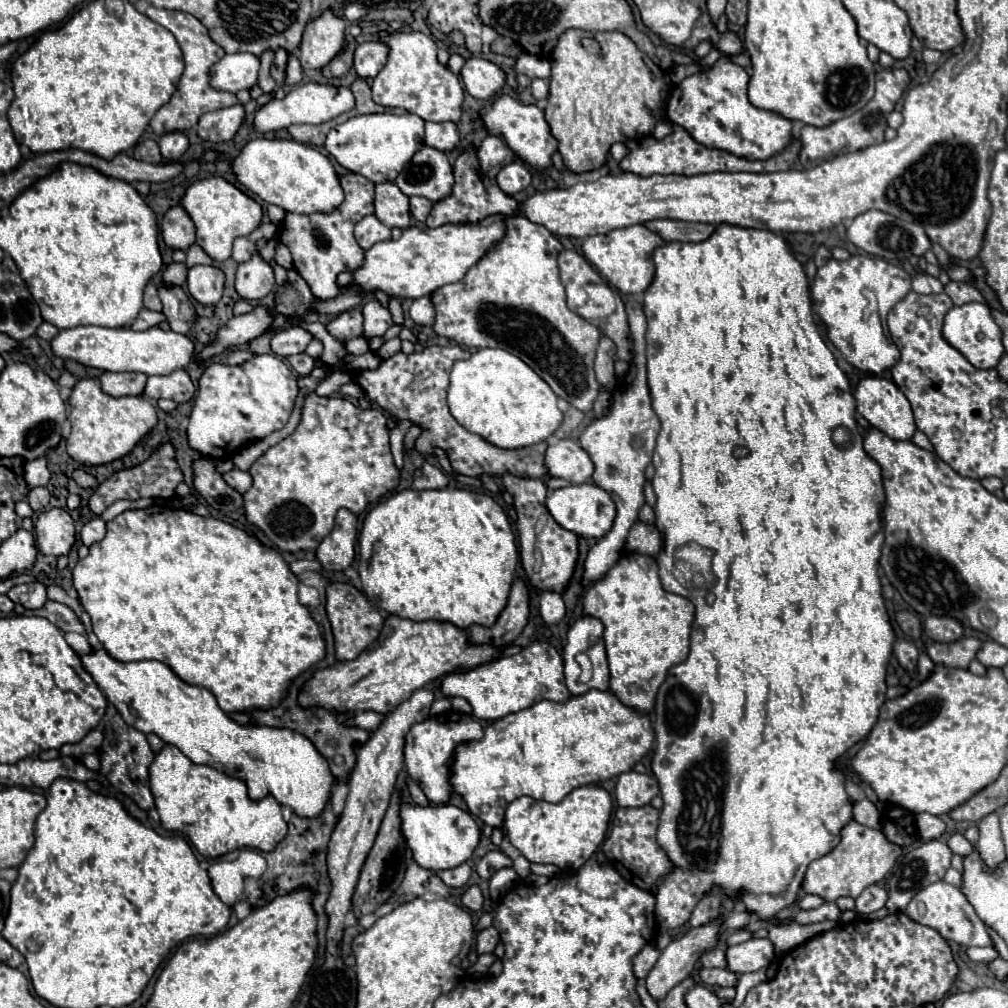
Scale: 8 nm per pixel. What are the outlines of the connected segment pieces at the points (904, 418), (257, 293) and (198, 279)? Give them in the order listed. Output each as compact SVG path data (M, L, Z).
M866 377L860 381L854 397L856 397L858 413L866 421L870 421L870 425L874 429L880 429L888 437L900 439L900 441L908 441L916 433L916 423L914 423L910 401L904 397L904 393L898 389L898 385L894 385L894 381L888 381L882 377L870 377L870 379Z
M258 253L238 265L236 291L244 299L262 299L274 289L274 269Z
M196 265L188 271L188 291L202 305L216 305L224 291L224 273L218 267Z

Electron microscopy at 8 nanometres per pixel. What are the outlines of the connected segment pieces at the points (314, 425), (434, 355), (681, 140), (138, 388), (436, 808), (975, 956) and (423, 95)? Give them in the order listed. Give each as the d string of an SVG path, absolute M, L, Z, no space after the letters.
M308 393L304 397L302 417L294 433L278 445L270 447L250 467L254 485L244 493L246 519L262 529L262 533L280 551L314 551L334 527L334 517L340 507L346 507L358 515L396 489L400 473L392 461L388 433L386 415L382 411L364 411L344 397L320 397L316 393Z
M460 345L452 347L426 347L420 353L396 353L390 359L384 359L378 369L374 371L358 371L356 383L364 389L372 403L388 411L394 419L410 419L412 423L422 427L422 435L416 439L416 451L422 455L432 455L434 447L442 447L456 473L478 477L480 473L502 475L512 473L516 477L546 477L546 465L542 457L546 455L546 441L536 443L524 449L500 449L490 445L478 435L468 433L452 415L446 405L446 391L448 391L448 375L452 365L458 359L470 357L470 351Z
M672 125L672 133L668 137L664 137L662 141L656 141L652 135L650 135L650 147L646 149L646 137L640 137L636 141L628 141L628 147L630 147L630 153L628 157L622 159L620 167L624 171L630 171L630 173L636 173L636 175L642 175L642 177L650 177L654 173L660 173L660 175L670 175L670 173L676 173L676 175L698 175L698 173L716 173L716 171L750 171L750 173L772 173L772 171L788 171L790 169L790 161L792 157L798 155L800 151L800 141L792 141L786 151L778 153L776 157L772 159L766 159L766 161L748 161L744 157L736 157L728 151L720 151L720 149L708 149L700 143L696 143L688 133L686 129L682 129L680 125Z
M102 373L100 383L102 391L112 397L124 395L142 395L146 387L146 373Z
M402 803L400 821L402 821L402 837L406 845L412 849L414 861L430 871L452 869L468 861L480 841L480 827L472 819L472 815L450 803L442 805L430 803L426 807L418 803Z
M970 947L968 949L968 957L972 961L994 961L998 959L998 951L994 947Z
M418 31L380 33L380 39L390 47L386 67L374 77L372 97L378 105L400 107L420 115L424 121L458 121L464 99L462 85L448 67L436 59L436 43Z

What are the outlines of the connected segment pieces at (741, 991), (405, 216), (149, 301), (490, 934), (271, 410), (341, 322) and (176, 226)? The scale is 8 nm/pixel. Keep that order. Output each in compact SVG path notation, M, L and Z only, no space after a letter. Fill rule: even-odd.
M767 967L760 971L744 973L744 975L740 975L740 977L738 977L736 997L734 997L734 1001L732 1001L732 1005L734 1005L734 1007L740 1007L740 1005L742 1005L742 1001L744 1001L744 997L746 997L746 993L748 993L754 985L767 981L766 970Z
M378 183L374 189L376 217L388 227L408 227L410 225L410 205L408 197L394 183Z
M148 283L146 289L144 289L144 307L150 309L150 311L160 311L162 309L162 303L160 303L160 297L158 297L158 289L154 283Z
M488 927L488 929L480 931L478 937L476 937L476 953L478 955L482 955L482 953L494 953L498 941L500 941L500 935L498 935L498 931L494 927Z
M256 355L236 367L210 363L200 377L198 397L190 413L188 443L204 457L232 459L248 441L282 429L296 405L296 395L298 375L276 355Z
M350 309L340 313L334 321L330 321L328 325L328 333L340 341L346 343L352 337L358 337L362 333L362 313L358 309Z
M178 205L172 207L162 219L162 239L170 249L186 251L194 245L194 223L188 213Z

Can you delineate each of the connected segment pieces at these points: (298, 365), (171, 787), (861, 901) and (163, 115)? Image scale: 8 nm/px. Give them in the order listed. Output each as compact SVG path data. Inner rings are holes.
M306 353L292 355L288 361L290 361L292 369L294 369L298 375L302 375L302 377L310 375L310 373L314 371L314 367L324 367L324 369L326 369L326 375L332 375L332 371L334 371L334 367L332 367L332 365L326 365L326 363L322 363L320 359L314 359L314 357L306 355Z
M166 745L154 757L150 765L150 791L154 795L162 827L184 833L206 859L216 859L242 847L270 851L278 845L278 841L282 841L282 837L286 837L288 825L274 797L250 801L246 785L240 779L218 773L212 767L192 763L174 745Z
M870 885L862 891L862 895L855 900L855 910L857 913L868 915L882 909L888 899L888 893L880 885Z
M152 5L146 9L146 15L152 21L160 23L162 27L166 27L168 31L174 33L176 41L180 43L180 49L184 53L184 63L186 63L186 69L184 69L184 73L180 77L176 93L172 95L172 99L150 121L150 127L152 127L154 133L164 135L164 133L172 133L172 131L188 131L188 129L192 129L198 123L198 119L204 113L210 113L210 111L216 111L216 109L230 107L230 105L238 103L234 93L216 91L216 89L210 87L210 69L212 69L214 63L218 63L224 57L224 49L210 39L206 27L194 15L184 13L184 11L156 9Z

